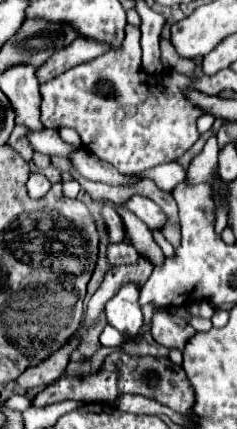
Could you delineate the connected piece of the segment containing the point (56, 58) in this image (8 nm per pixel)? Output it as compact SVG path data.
M76 38L70 46L54 52L54 56L38 68L38 82L44 84L46 80L52 80L54 76L58 76L58 74L82 64L82 62L88 62L104 52L106 52L104 44L92 42L88 38Z

